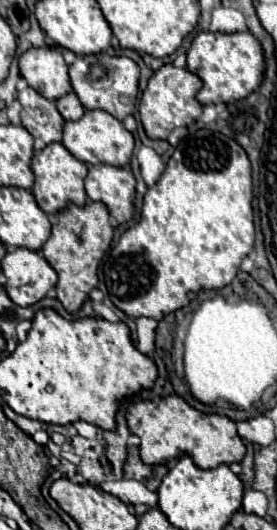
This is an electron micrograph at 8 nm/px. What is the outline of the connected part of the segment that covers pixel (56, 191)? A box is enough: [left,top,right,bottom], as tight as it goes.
[32,143,88,215]

